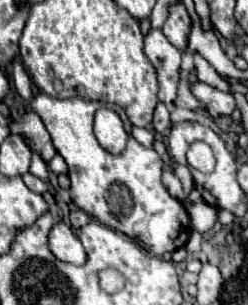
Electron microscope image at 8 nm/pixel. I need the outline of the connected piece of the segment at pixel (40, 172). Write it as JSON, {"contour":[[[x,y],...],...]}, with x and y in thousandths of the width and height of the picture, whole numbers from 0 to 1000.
{"contour":[[[97,452],[105,472],[121,482],[129,495],[129,521],[117,564],[145,580],[177,590],[181,597],[198,597],[198,564],[190,554],[190,538],[169,525],[161,508],[129,485],[121,462]]]}

